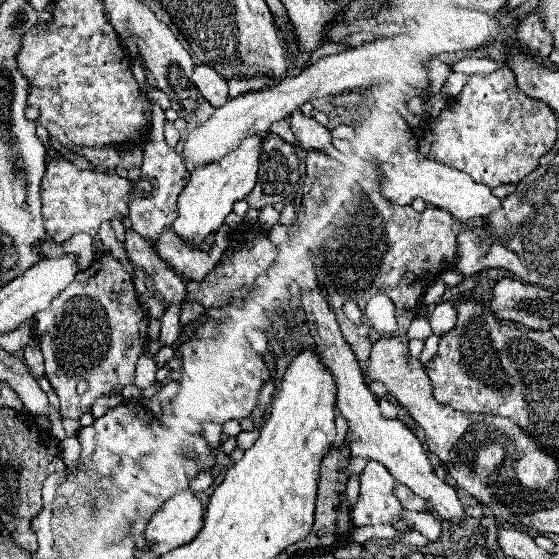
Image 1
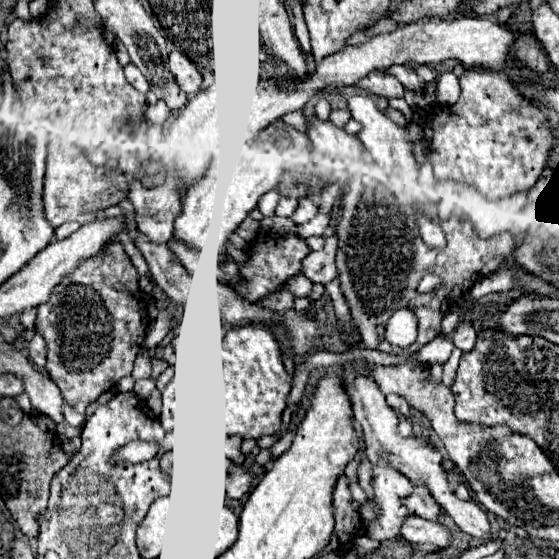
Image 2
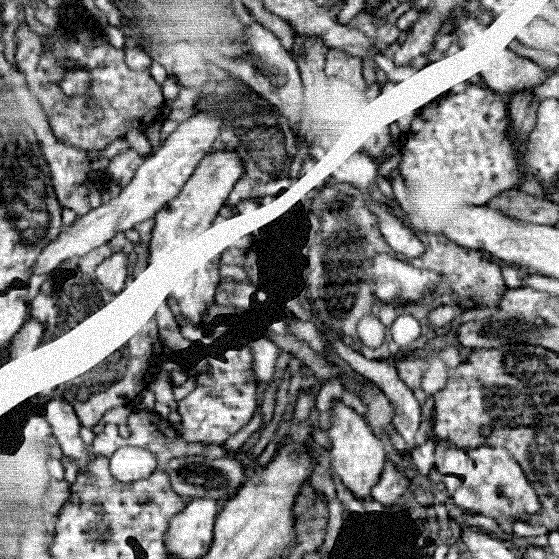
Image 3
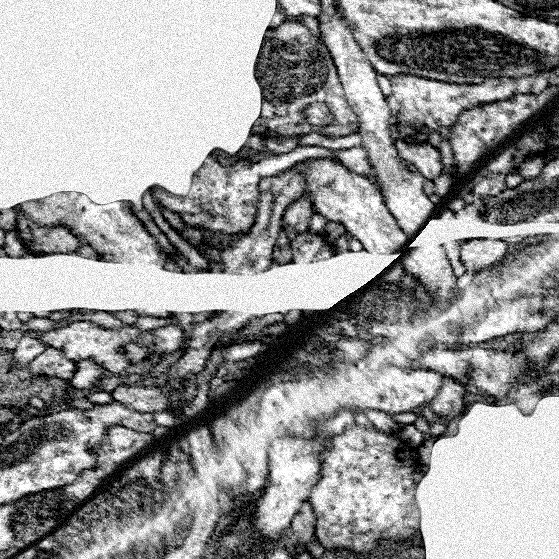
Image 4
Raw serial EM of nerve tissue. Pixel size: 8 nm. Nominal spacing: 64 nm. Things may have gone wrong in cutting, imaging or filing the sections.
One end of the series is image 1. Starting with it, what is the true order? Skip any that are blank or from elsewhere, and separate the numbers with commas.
1, 2, 4, 3

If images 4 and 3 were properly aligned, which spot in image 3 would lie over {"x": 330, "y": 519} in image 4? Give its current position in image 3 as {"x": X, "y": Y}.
{"x": 505, "y": 179}

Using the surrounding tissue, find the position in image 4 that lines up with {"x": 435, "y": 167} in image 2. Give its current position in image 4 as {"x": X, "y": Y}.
{"x": 351, "y": 441}

